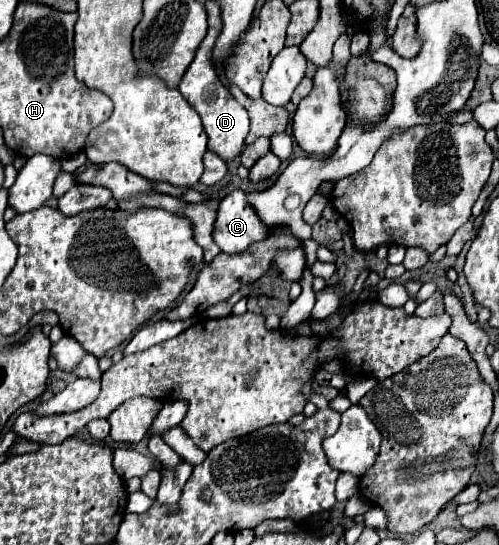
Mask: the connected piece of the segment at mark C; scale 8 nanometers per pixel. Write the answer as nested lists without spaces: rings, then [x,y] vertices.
[[[233,190],[221,200],[213,228],[213,240],[225,254],[239,254],[253,242],[259,242],[267,236],[269,226],[265,226],[255,208],[251,208],[247,192]]]

